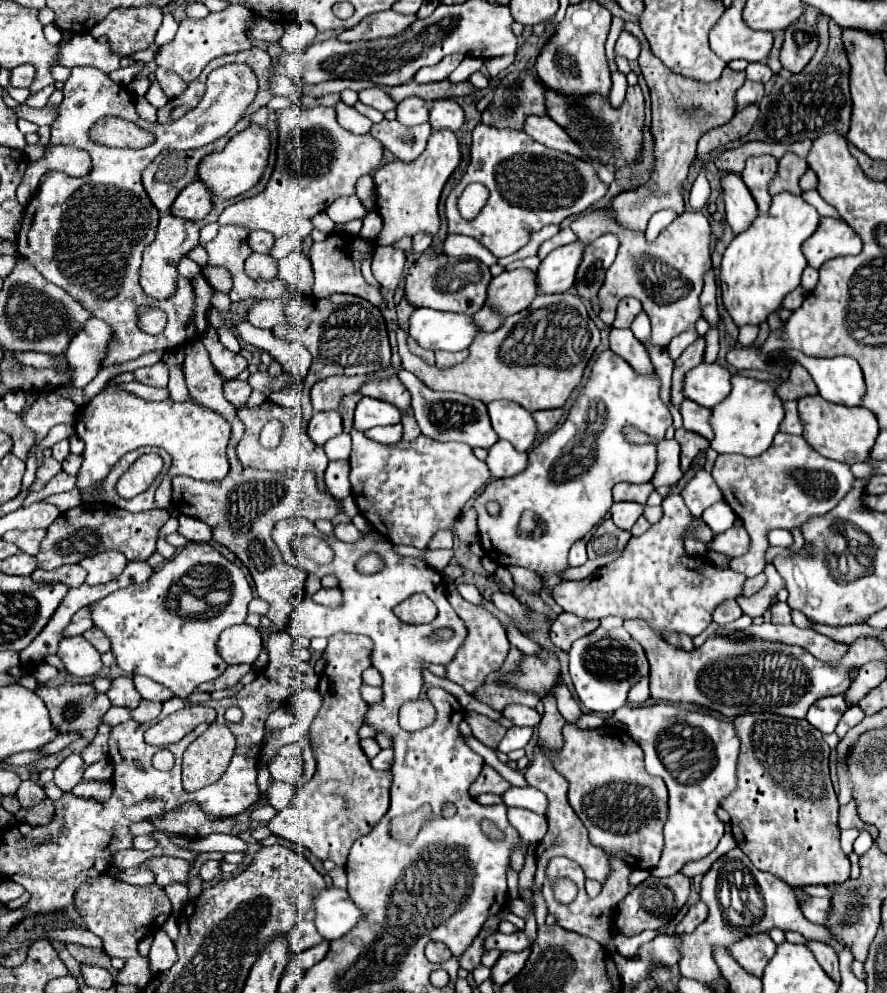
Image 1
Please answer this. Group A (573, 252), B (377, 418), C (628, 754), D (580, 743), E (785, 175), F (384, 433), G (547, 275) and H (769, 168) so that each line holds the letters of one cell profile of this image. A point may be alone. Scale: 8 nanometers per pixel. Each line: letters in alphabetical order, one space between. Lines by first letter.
A G
B
C D
E
F
H

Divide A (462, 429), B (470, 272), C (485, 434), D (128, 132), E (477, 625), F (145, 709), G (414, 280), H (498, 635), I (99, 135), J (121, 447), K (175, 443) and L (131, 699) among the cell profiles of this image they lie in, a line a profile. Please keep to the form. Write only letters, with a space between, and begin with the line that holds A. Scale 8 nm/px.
A C
B G
D I
E H
F
J K
L

